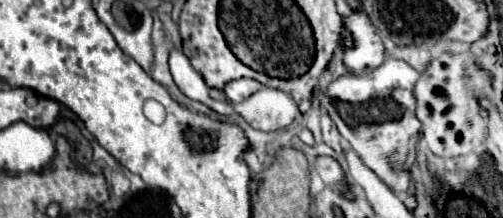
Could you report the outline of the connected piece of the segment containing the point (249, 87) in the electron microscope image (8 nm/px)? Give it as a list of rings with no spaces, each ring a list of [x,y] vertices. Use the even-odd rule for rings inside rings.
[[[239,78],[239,80],[227,82],[225,88],[223,88],[223,92],[225,92],[225,96],[227,96],[229,102],[239,104],[239,102],[247,100],[247,96],[255,94],[259,88],[261,88],[259,82],[255,82],[255,80],[251,80],[251,78]]]

